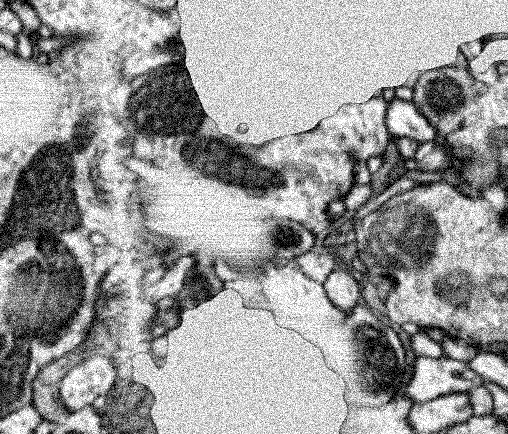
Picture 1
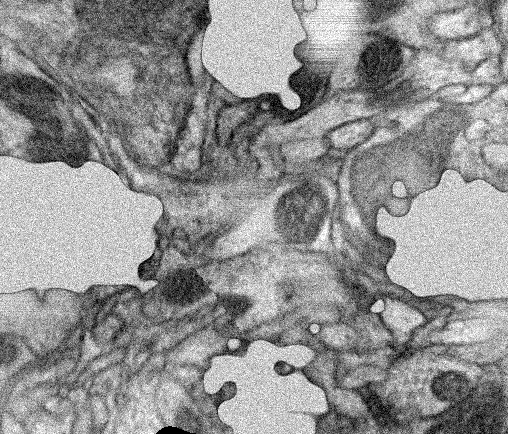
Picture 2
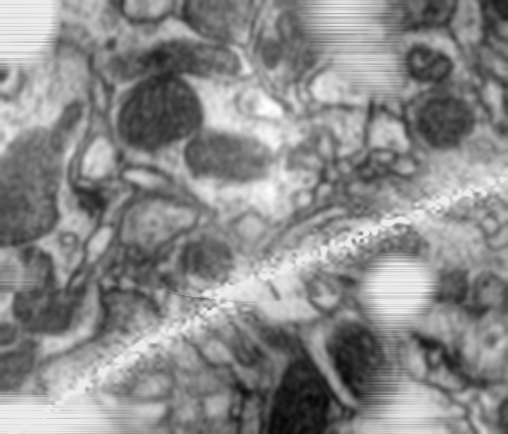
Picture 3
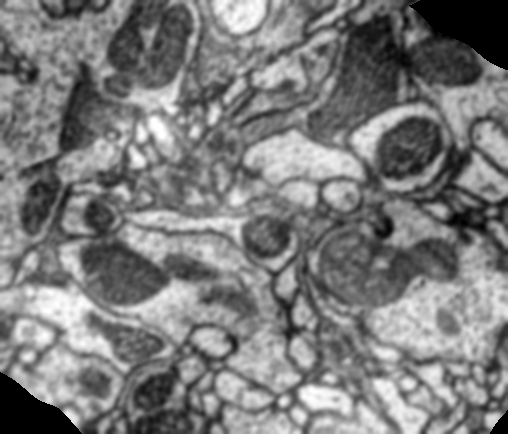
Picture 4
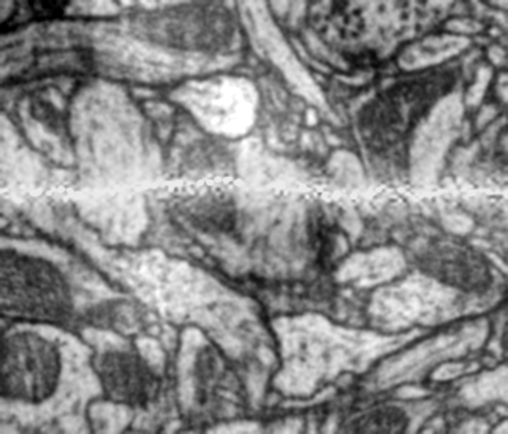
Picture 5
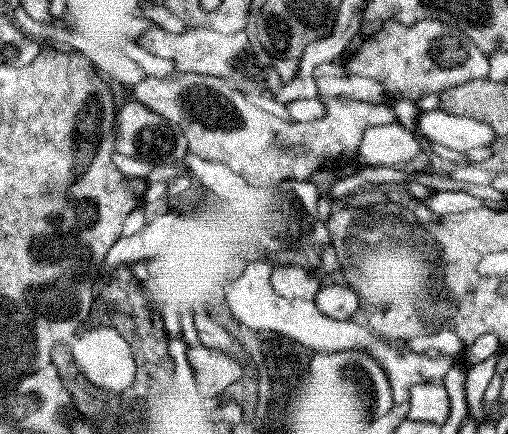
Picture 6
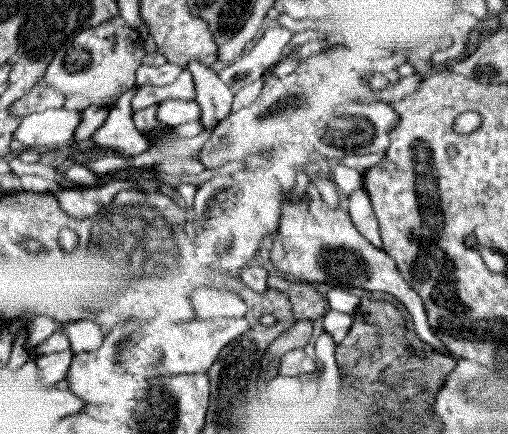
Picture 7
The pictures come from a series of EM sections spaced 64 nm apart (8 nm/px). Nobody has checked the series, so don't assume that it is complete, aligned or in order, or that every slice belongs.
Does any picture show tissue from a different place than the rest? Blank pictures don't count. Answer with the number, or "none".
5

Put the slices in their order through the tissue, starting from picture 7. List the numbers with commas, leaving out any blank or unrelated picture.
7, 2, 6, 4, 1, 3

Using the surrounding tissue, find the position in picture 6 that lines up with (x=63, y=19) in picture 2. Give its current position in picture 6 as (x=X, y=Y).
(x=74, y=415)

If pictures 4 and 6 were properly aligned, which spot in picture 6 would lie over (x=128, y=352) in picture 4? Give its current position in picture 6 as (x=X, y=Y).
(x=243, y=53)

